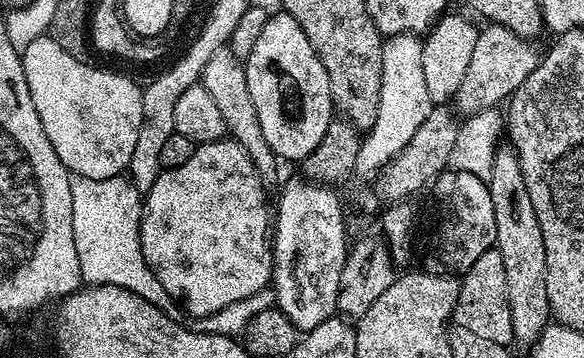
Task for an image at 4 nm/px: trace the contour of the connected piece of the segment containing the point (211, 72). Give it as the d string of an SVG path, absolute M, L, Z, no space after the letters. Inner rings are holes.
M228 47L219 49L215 54L211 54L211 62L207 62L199 82L205 87L207 94L211 94L215 107L223 113L226 133L237 140L243 150L247 150L255 170L261 175L261 181L266 186L273 186L277 180L279 158L273 153L271 146L267 146L267 138L263 138L263 130L259 127L259 114L255 114L255 101L251 98L251 90L247 90L247 74L242 60L232 56Z

